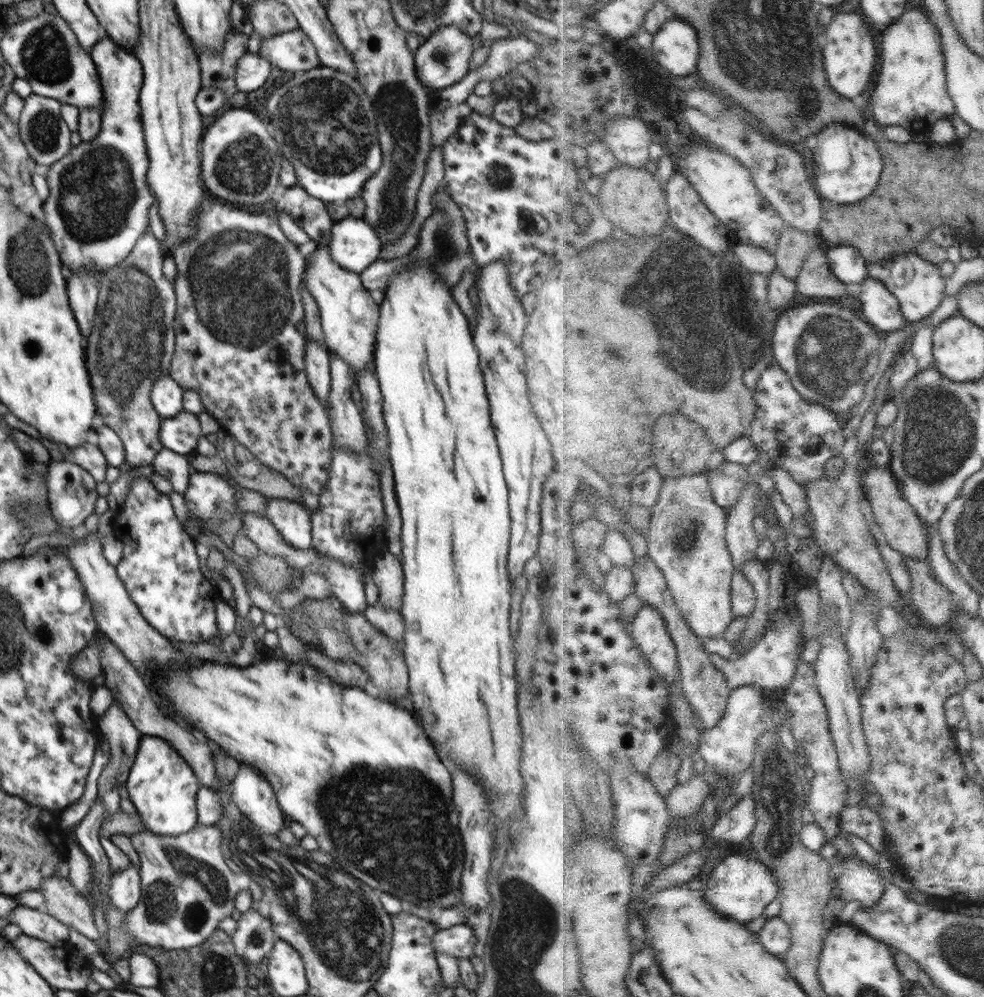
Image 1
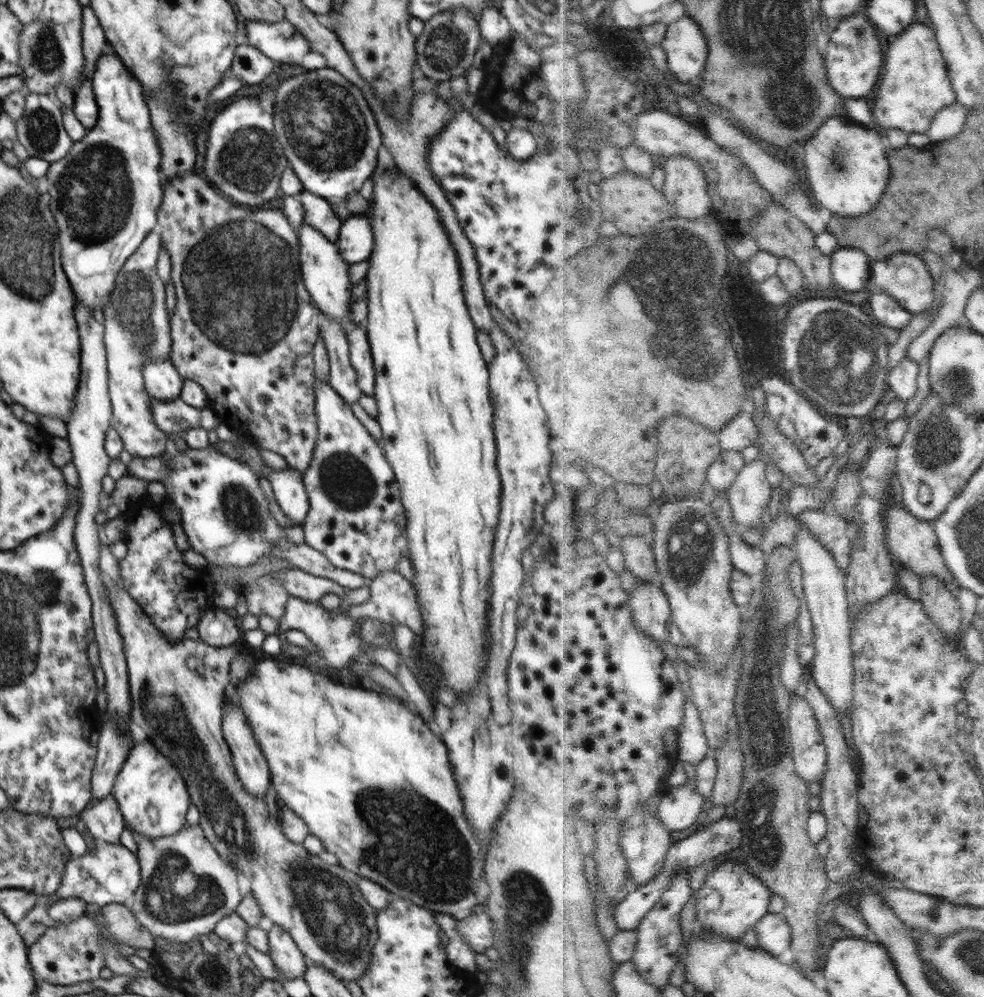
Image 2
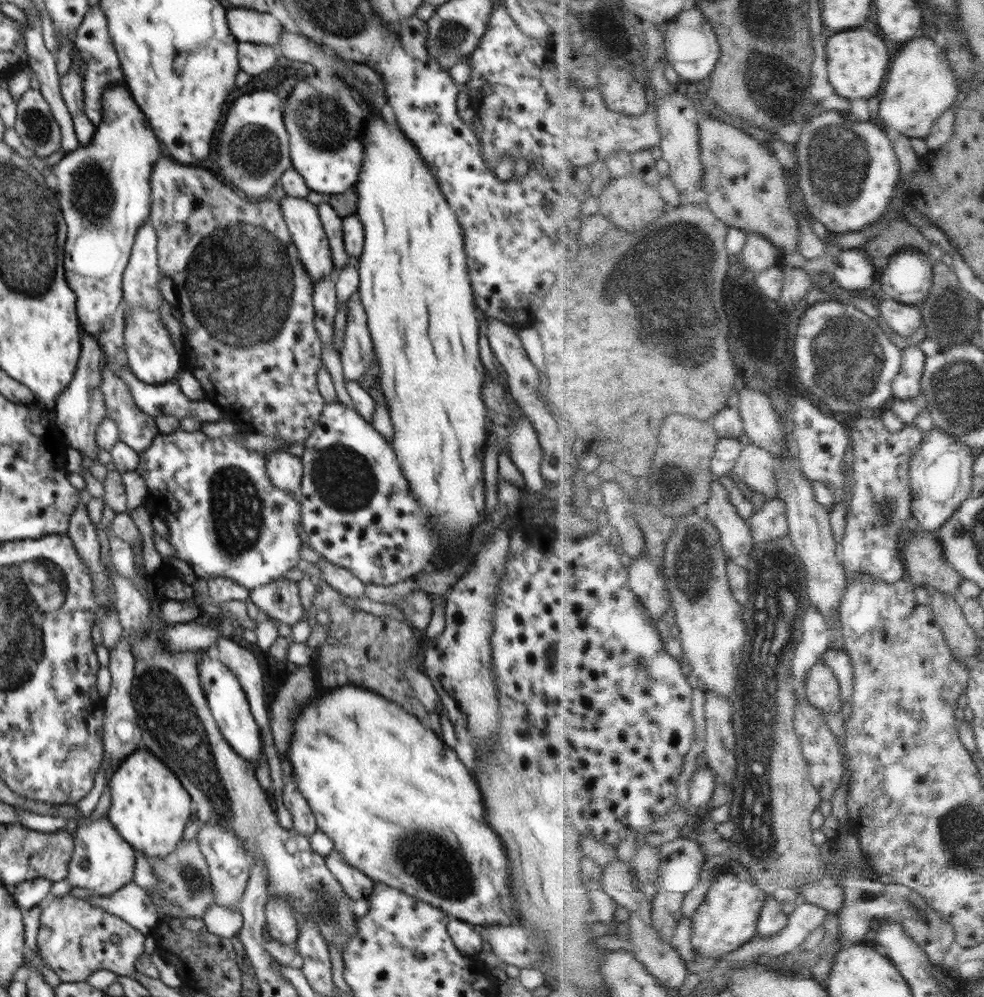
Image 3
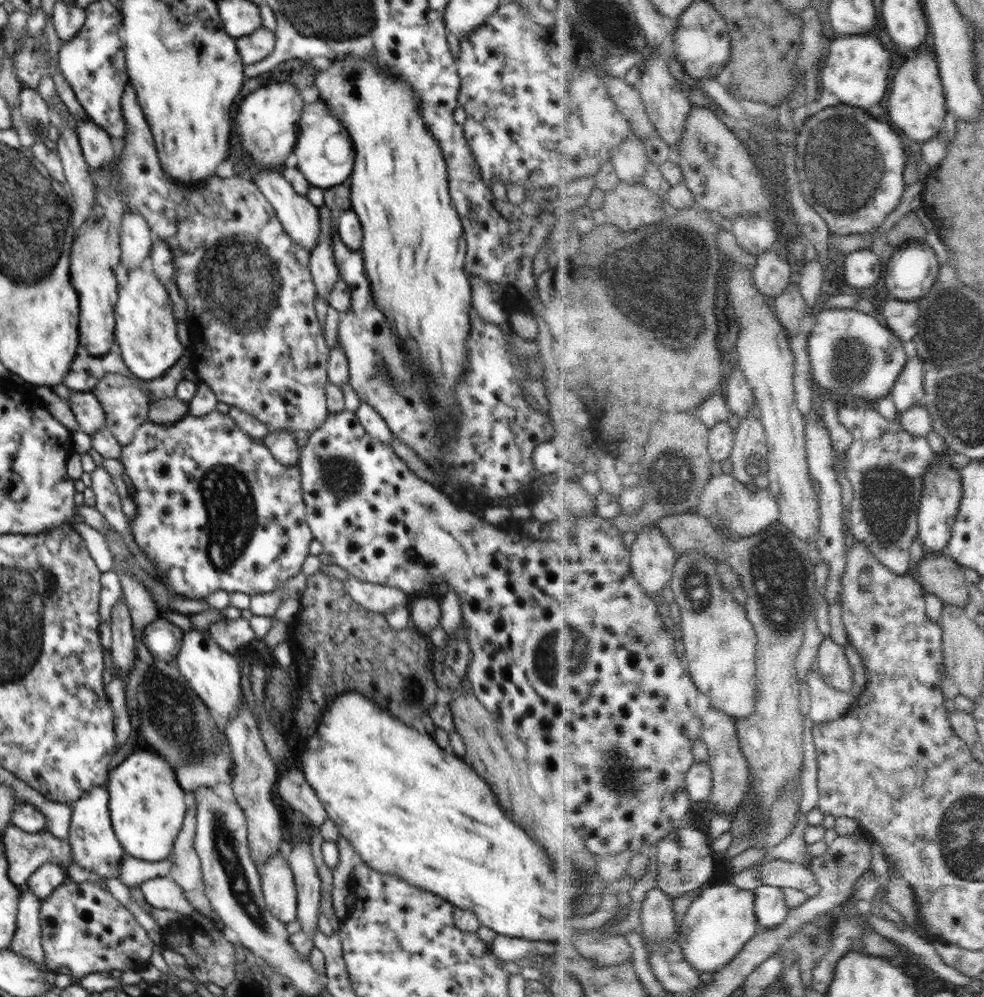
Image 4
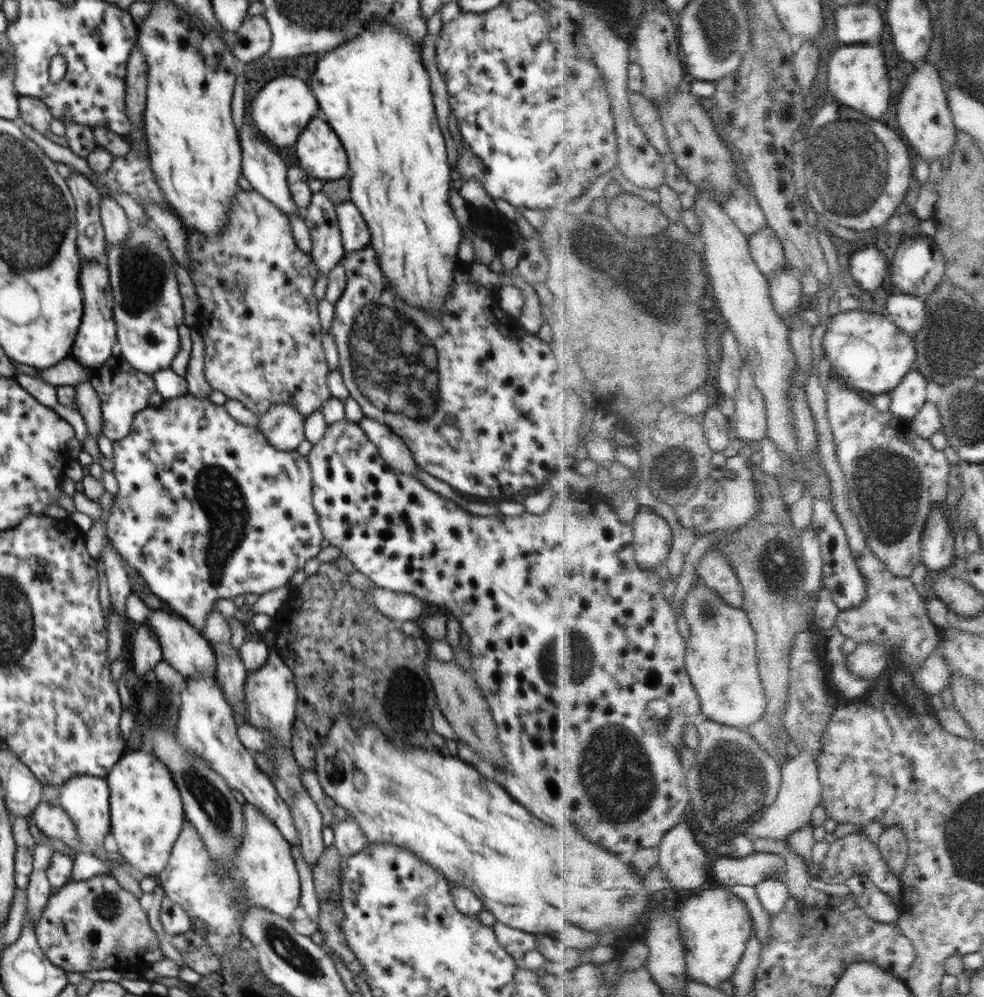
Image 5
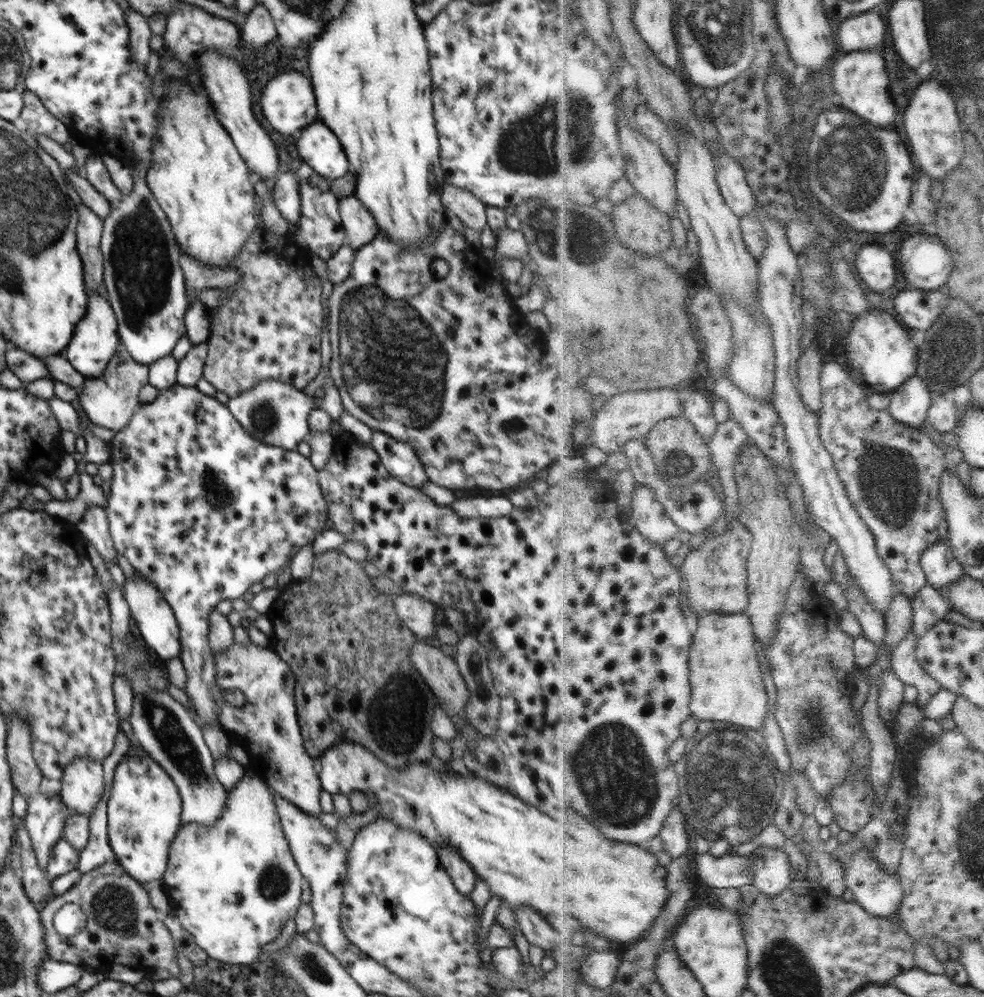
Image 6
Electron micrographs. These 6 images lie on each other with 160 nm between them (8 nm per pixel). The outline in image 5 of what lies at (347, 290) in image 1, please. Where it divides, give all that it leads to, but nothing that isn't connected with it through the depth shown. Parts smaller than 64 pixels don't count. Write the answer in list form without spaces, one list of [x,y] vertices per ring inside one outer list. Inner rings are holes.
[[[244,124],[244,128],[239,131],[240,144],[241,144],[241,169],[243,175],[248,179],[251,186],[256,192],[259,192],[274,203],[274,206],[281,210],[284,215],[291,214],[291,216],[300,216],[301,210],[298,205],[295,205],[293,198],[290,194],[290,189],[287,183],[287,167],[286,163],[282,160],[280,155],[274,151],[274,147],[258,138],[260,136],[254,128],[250,128],[248,124]]]

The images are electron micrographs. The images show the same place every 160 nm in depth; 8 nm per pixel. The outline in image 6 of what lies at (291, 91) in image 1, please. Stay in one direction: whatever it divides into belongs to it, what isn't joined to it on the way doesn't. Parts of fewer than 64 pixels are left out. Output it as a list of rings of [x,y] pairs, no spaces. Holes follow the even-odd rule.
[[[312,124],[298,138],[300,160],[326,179],[337,179],[350,172],[345,150],[327,126]]]

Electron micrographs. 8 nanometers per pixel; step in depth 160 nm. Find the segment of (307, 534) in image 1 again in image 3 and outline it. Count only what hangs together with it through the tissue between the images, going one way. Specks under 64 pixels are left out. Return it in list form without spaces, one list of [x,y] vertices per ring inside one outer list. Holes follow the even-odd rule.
[[[276,451],[267,458],[266,475],[280,490],[299,496],[303,477],[302,462],[285,451]]]

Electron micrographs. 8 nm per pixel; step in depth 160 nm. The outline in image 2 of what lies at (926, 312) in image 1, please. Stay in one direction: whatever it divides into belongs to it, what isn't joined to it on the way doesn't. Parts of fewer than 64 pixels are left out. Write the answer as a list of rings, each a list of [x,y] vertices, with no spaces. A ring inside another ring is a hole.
[[[898,253],[890,258],[874,261],[872,288],[876,291],[888,291],[896,297],[914,316],[931,310],[936,302],[936,279],[930,270],[929,263],[916,253]]]

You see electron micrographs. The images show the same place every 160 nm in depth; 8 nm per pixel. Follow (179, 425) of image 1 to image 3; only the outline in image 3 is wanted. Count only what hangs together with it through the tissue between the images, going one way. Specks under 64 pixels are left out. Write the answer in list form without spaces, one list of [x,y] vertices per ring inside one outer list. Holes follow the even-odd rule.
[[[118,354],[117,358],[114,360],[114,363],[110,363],[110,360],[104,362],[103,368],[110,368],[112,372],[122,378],[123,383],[126,384],[128,388],[131,388],[131,394],[136,402],[136,405],[142,409],[142,412],[145,412],[150,416],[156,417],[162,416],[163,414],[171,414],[172,416],[177,416],[181,420],[189,416],[189,414],[193,414],[193,416],[197,416],[204,423],[216,422],[222,419],[221,410],[210,401],[192,401],[186,398],[180,389],[180,384],[177,381],[178,377],[174,380],[164,382],[164,384],[148,385],[146,382],[138,380],[135,374],[132,374],[123,354]]]

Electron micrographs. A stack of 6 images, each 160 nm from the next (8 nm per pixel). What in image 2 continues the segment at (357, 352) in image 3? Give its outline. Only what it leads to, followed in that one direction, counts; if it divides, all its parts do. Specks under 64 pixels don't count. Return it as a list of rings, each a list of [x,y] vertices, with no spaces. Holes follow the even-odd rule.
[[[355,326],[354,331],[346,334],[350,354],[350,362],[357,374],[357,382],[363,395],[374,397],[375,368],[371,356],[371,349],[367,331]]]

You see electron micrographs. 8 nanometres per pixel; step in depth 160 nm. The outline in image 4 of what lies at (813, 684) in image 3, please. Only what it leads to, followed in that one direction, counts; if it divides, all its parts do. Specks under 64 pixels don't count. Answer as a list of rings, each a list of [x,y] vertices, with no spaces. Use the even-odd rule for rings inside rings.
[[[827,637],[819,646],[816,657],[821,671],[828,684],[842,692],[850,692],[854,688],[854,668],[846,656],[846,647],[834,642],[834,638]]]

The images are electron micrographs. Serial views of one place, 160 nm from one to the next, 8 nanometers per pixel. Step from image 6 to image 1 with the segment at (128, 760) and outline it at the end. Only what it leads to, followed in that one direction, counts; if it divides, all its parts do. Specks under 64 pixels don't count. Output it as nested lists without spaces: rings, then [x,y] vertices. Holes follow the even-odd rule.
[[[145,735],[140,739],[138,754],[131,766],[125,783],[130,809],[142,818],[144,828],[159,836],[175,836],[190,833],[198,825],[196,799],[201,787],[199,778],[192,767],[170,746],[169,742],[158,736]]]

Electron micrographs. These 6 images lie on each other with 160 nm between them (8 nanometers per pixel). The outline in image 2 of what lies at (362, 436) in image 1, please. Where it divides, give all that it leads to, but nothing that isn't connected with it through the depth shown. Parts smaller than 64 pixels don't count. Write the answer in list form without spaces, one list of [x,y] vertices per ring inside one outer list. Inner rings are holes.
[[[324,314],[319,335],[324,338],[324,348],[329,357],[329,386],[349,406],[353,405],[363,393],[358,387],[357,374],[350,362],[346,333],[335,318]]]

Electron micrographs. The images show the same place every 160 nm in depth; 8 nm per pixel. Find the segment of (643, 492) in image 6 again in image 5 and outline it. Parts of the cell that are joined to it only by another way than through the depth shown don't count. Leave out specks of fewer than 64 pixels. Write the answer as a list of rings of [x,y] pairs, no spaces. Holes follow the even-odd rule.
[[[642,506],[636,524],[637,558],[645,568],[658,570],[672,554],[675,536],[672,526],[650,506]]]

